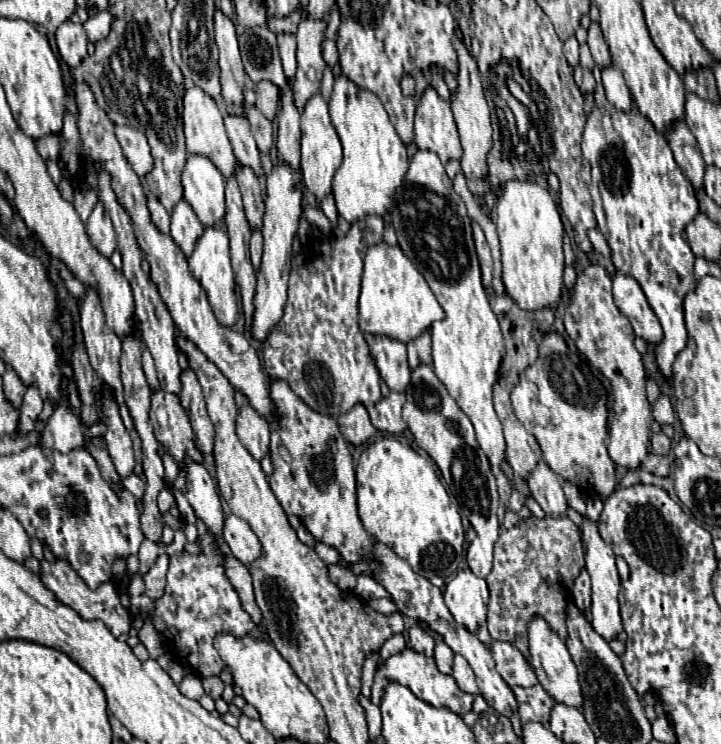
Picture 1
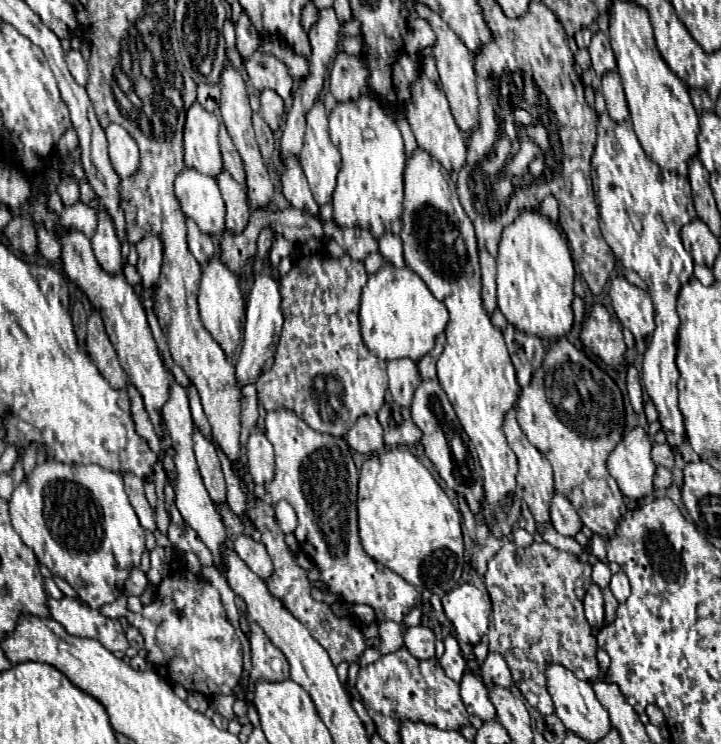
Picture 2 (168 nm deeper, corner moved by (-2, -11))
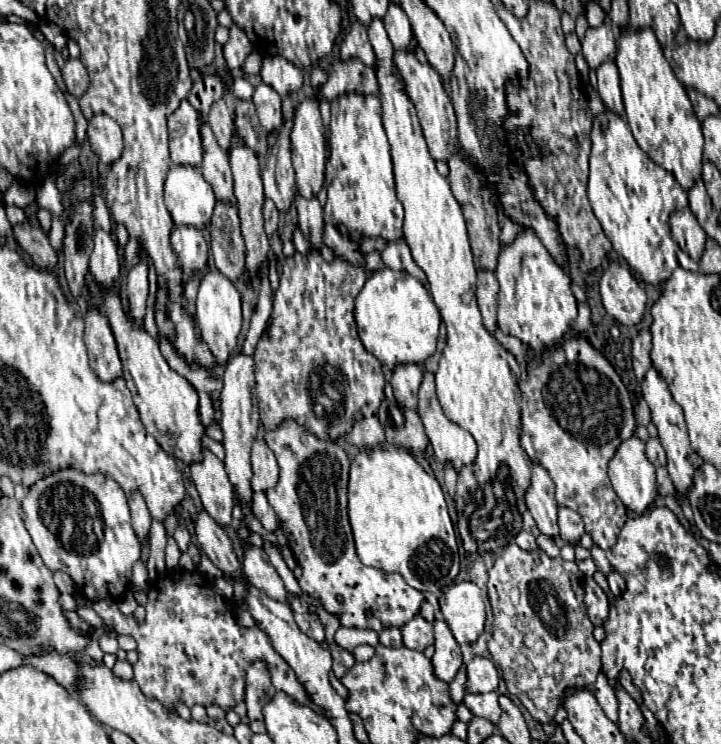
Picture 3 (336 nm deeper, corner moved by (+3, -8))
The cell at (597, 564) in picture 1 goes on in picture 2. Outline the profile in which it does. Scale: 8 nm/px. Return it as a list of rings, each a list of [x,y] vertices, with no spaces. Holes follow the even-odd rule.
[[[596,562],[594,564],[594,568],[592,568],[592,580],[600,586],[600,588],[606,588],[608,584],[610,584],[610,570],[608,570],[608,566],[606,564],[602,564],[602,562]]]

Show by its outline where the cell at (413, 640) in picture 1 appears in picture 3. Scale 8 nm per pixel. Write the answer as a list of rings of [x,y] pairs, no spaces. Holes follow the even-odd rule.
[[[415,615],[411,621],[407,621],[401,633],[405,647],[415,651],[423,651],[427,645],[433,643],[433,625],[425,621],[421,615]]]

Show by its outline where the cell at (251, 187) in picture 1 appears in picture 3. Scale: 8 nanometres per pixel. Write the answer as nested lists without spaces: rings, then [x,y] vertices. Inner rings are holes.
[[[223,99],[213,103],[213,107],[207,115],[207,123],[211,125],[211,131],[213,131],[219,147],[227,153],[229,143],[231,143],[231,131],[233,131],[233,113],[227,109]]]

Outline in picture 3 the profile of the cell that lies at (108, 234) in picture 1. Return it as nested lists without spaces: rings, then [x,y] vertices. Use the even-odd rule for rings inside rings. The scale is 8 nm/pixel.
[[[95,229],[93,251],[89,257],[91,277],[105,287],[111,287],[119,279],[119,253],[117,243],[103,229]]]

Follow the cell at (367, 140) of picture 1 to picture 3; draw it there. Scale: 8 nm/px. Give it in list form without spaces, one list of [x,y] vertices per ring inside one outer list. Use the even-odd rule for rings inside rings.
[[[375,95],[367,97],[337,97],[331,101],[329,123],[329,159],[325,167],[327,190],[324,220],[334,225],[345,225],[353,239],[383,237],[397,241],[403,237],[403,205],[395,195],[393,165],[389,141],[383,129],[381,101]]]

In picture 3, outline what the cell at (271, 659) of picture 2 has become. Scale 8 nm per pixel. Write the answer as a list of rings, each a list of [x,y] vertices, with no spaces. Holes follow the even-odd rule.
[[[253,661],[245,675],[245,705],[247,705],[247,717],[263,721],[261,707],[265,701],[275,693],[275,687],[271,685],[271,677],[267,673],[265,661]]]

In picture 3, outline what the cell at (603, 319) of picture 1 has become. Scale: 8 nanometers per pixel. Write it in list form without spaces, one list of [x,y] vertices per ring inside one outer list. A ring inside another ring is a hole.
[[[633,435],[609,461],[609,479],[627,509],[643,513],[657,497],[655,467],[645,457],[645,443]]]

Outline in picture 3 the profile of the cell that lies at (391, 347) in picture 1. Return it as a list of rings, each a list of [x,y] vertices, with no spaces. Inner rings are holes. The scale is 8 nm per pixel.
[[[401,363],[393,369],[391,373],[391,387],[395,393],[395,399],[407,407],[407,409],[417,409],[417,391],[423,379],[423,371],[415,363]]]

